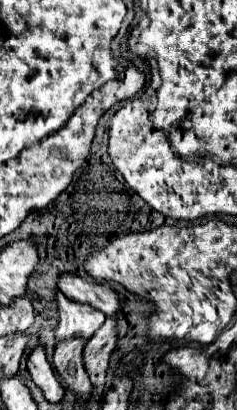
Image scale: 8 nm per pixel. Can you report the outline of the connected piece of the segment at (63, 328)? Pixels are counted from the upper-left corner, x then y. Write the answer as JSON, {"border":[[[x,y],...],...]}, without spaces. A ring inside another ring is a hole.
{"border":[[[57,293],[57,303],[59,303],[59,325],[55,329],[57,343],[71,337],[81,337],[89,341],[91,335],[105,321],[105,315],[101,311],[95,311],[93,307],[81,303],[73,303],[63,293]]]}

